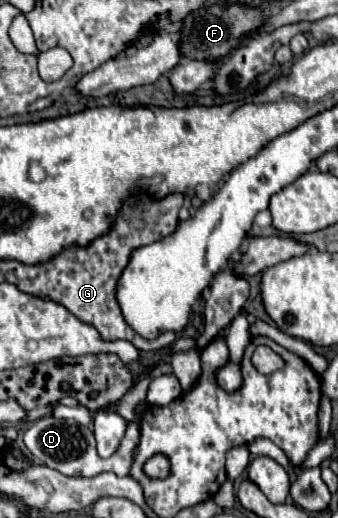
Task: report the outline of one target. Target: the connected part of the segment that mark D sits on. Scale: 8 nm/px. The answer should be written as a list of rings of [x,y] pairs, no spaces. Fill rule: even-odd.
[[[46,415],[38,421],[34,421],[26,431],[24,431],[24,445],[28,449],[28,453],[32,455],[32,459],[40,465],[46,465],[50,469],[60,471],[62,475],[74,475],[74,477],[94,477],[98,473],[104,471],[112,471],[118,477],[124,477],[130,471],[132,465],[132,451],[138,445],[138,437],[140,430],[137,424],[129,425],[126,429],[126,435],[118,447],[118,451],[108,457],[102,459],[96,453],[96,443],[94,443],[94,433],[76,423],[74,419],[56,419],[54,415]]]

